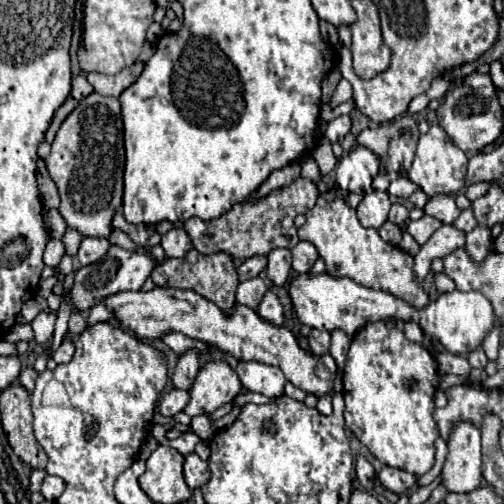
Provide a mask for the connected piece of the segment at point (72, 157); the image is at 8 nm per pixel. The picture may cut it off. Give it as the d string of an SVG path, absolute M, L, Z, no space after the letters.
M92 92L62 122L52 150L46 158L48 172L60 192L60 214L66 224L82 236L108 238L114 212L122 206L124 194L124 126L120 102L112 96Z

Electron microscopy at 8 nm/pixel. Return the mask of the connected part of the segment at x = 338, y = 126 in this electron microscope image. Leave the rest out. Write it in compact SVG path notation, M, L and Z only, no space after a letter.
M338 116L338 118L334 118L334 120L328 124L324 136L326 136L330 142L342 142L344 136L350 132L350 128L352 128L350 116Z

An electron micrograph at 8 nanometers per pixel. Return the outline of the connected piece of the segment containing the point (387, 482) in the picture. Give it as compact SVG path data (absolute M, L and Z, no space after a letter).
M384 466L380 472L378 472L378 480L384 488L400 494L404 492L406 488L410 488L412 484L416 484L416 476L404 472L404 470L398 470L398 468L390 468L390 466Z

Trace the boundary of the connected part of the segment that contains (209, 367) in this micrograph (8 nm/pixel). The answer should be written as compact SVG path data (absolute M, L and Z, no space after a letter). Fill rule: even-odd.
M208 362L190 388L190 400L184 408L188 416L212 414L220 406L232 402L242 390L236 372L226 362Z

